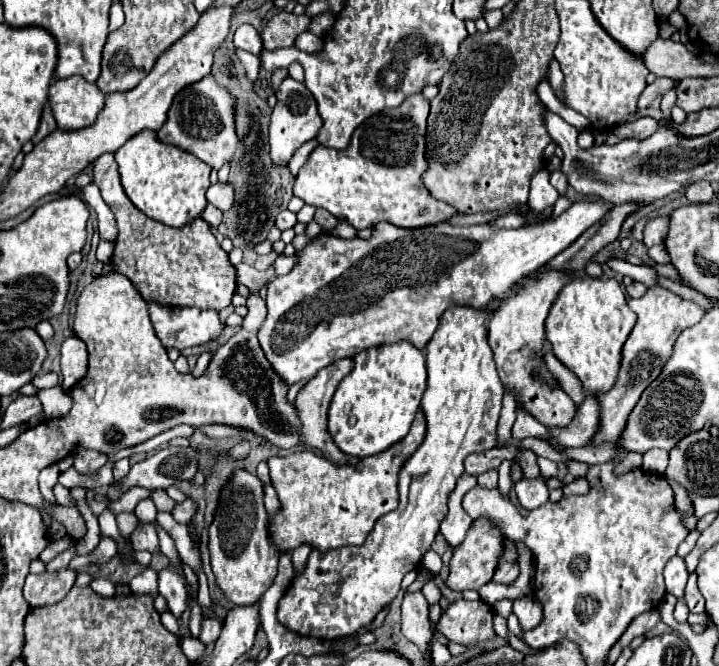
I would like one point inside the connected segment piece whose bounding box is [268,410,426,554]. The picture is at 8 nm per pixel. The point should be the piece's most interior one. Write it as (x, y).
(326, 506)

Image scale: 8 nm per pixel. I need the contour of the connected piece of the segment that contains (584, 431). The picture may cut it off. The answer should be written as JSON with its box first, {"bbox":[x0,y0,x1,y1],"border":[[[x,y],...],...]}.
{"bbox":[550,396,600,446],"border":[[[586,396],[584,402],[576,410],[576,418],[572,418],[566,430],[550,430],[550,436],[558,440],[562,446],[590,446],[596,436],[596,428],[600,426],[600,408],[594,396]]]}

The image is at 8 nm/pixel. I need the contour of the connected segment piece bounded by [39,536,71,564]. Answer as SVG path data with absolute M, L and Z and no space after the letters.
M69 536L69 540L67 537L61 538L60 540L56 540L51 542L48 547L46 547L42 553L40 554L39 558L47 564L54 556L62 553L66 548L68 548L69 543L71 541L71 537Z

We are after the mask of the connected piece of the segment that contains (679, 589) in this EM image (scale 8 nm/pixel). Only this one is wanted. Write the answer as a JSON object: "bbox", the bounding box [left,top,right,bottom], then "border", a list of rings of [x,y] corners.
{"bbox":[664,556,688,598],"border":[[[674,556],[668,560],[668,564],[664,566],[664,584],[666,584],[666,592],[682,598],[684,596],[684,586],[686,586],[688,574],[686,574],[686,564],[680,556]]]}

